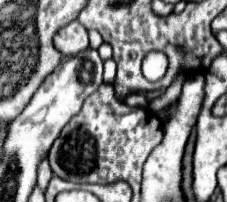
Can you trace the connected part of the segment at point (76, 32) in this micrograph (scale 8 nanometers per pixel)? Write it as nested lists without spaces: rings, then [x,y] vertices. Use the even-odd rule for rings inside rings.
[[[74,20],[72,24],[60,28],[54,36],[54,48],[62,52],[62,56],[76,56],[88,48],[88,32],[86,28]]]

